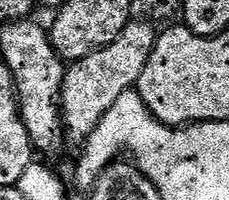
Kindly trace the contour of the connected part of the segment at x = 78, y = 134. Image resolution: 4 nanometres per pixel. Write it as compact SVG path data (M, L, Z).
M133 20L122 28L118 40L106 44L98 52L90 52L80 62L73 62L65 69L64 83L60 89L60 117L69 139L76 144L98 128L102 116L110 112L114 100L122 96L122 92L133 89L136 81L142 76L142 68L146 68L146 60L150 60L150 52L154 52L154 44L158 30L150 21Z

